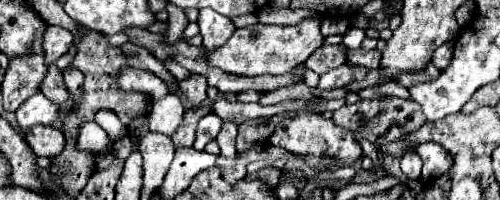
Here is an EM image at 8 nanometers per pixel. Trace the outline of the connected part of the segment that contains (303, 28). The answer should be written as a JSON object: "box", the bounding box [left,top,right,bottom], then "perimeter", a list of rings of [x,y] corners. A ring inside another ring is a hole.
{"box":[205,18,323,76],"perimeter":[[[307,18],[295,26],[255,24],[255,26],[239,28],[237,34],[233,34],[227,44],[223,44],[215,50],[205,50],[205,62],[209,66],[215,66],[229,74],[239,74],[239,76],[287,74],[297,64],[305,62],[323,44],[323,34],[321,34],[319,26],[321,26],[319,20]]]}

